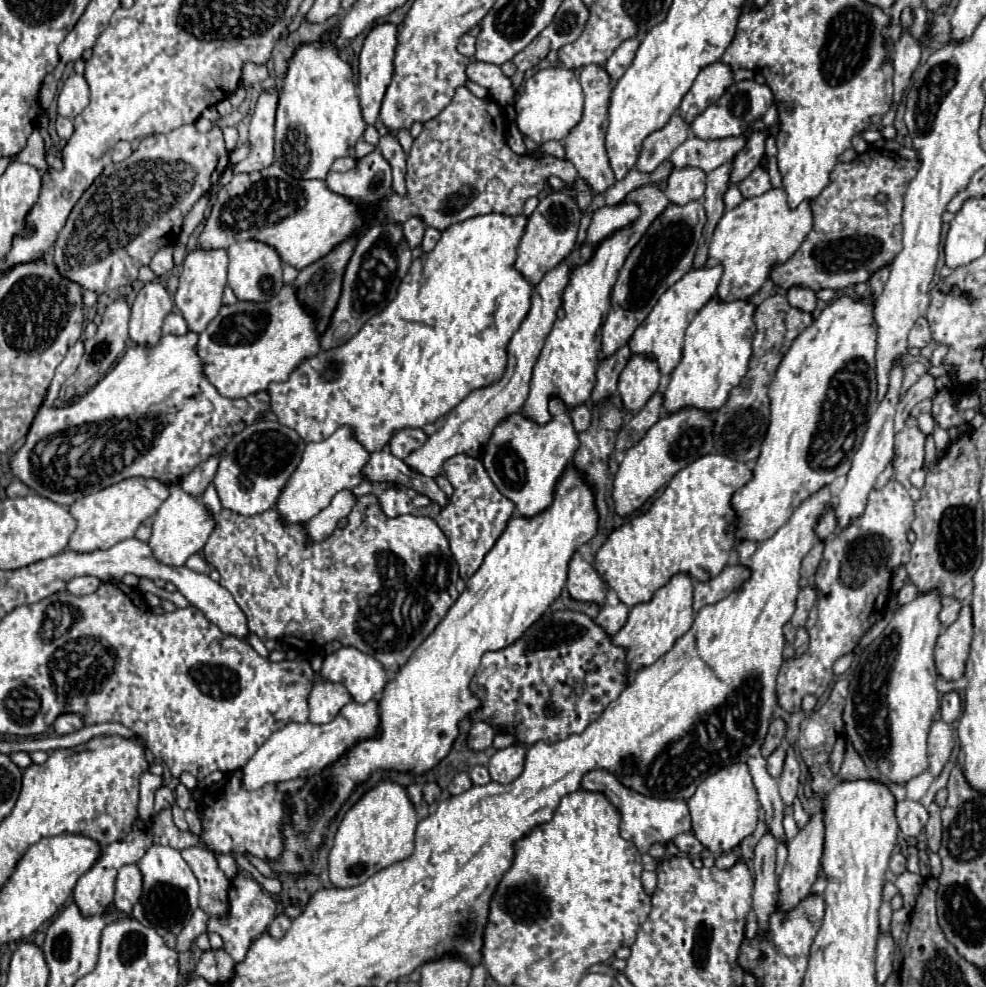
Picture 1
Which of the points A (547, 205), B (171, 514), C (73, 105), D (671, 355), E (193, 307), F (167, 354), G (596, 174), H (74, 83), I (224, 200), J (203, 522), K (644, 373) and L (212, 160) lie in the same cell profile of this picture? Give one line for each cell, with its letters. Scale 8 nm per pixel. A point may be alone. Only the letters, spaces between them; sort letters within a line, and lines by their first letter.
A
B J
C H
D
E
F
G
I
K
L

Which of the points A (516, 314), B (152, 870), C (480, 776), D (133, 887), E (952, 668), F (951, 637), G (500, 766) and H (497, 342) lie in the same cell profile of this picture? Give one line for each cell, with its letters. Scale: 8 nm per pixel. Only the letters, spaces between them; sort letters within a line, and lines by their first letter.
A H
B
C
D
E F
G

